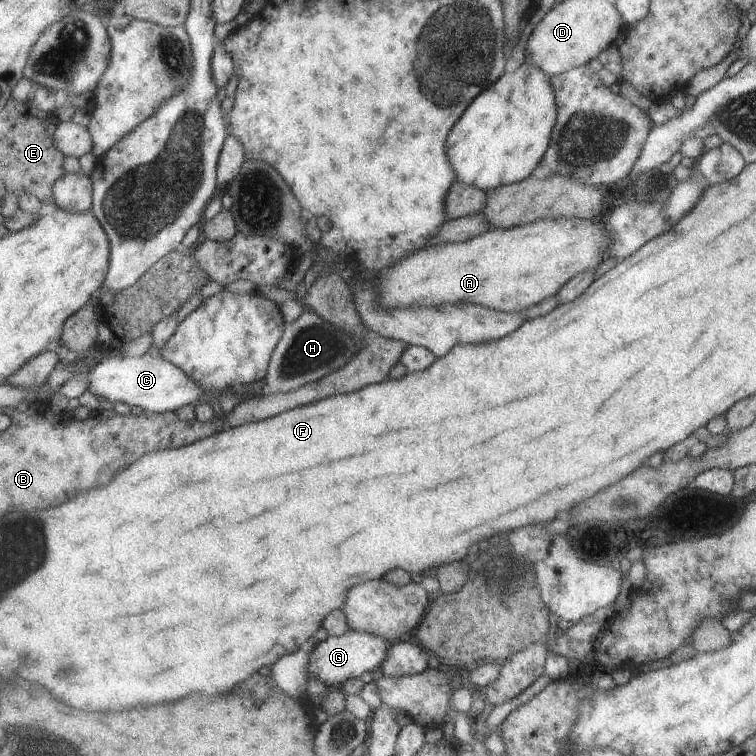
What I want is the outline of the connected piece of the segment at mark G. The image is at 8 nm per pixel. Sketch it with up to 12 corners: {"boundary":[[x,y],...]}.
{"boundary":[[349,629],[309,656],[309,676],[338,689],[386,660],[386,638]]}

